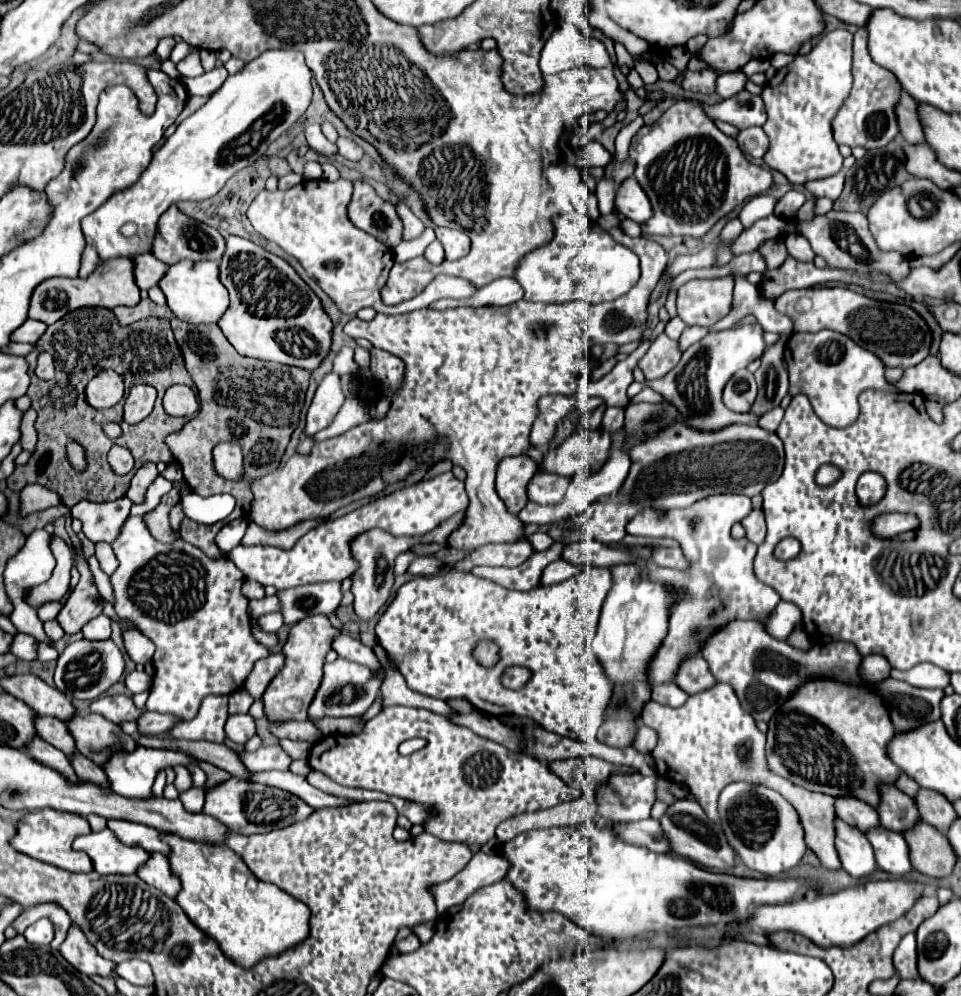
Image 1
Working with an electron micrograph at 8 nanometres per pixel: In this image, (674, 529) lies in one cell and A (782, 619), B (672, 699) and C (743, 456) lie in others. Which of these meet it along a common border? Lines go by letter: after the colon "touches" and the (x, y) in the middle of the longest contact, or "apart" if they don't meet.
A: touches (772, 611)
B: touches (662, 683)
C: touches (694, 502)

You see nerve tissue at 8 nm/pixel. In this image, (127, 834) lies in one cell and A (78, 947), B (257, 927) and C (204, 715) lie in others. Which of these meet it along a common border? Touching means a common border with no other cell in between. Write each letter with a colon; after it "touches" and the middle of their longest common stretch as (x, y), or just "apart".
A: apart
B: touches (165, 842)
C: apart

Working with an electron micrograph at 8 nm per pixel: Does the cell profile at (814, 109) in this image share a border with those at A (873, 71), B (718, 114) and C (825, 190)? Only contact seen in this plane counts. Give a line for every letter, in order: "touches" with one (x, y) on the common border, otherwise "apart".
A: touches (849, 93)
B: touches (765, 110)
C: touches (823, 177)

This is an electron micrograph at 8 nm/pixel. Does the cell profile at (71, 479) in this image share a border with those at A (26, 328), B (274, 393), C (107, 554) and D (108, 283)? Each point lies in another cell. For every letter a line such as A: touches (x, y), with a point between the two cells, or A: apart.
A: touches (41, 335)
B: touches (171, 330)
C: apart
D: touches (78, 308)

